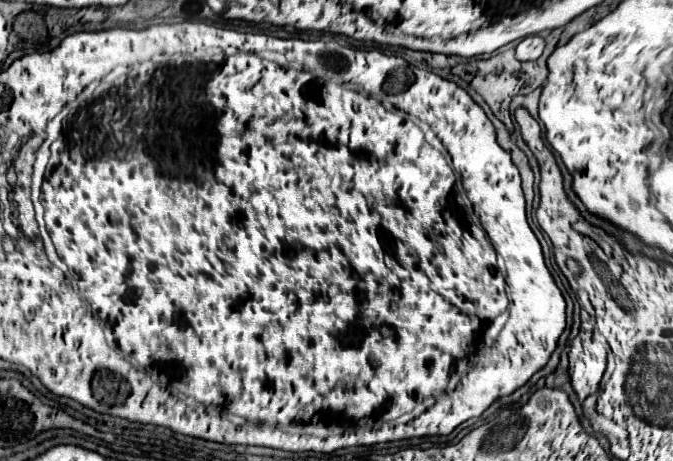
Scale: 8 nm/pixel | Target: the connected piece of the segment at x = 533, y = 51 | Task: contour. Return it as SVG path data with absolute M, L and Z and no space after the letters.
M527 36L517 44L517 58L519 60L537 60L543 54L545 40L541 36Z

